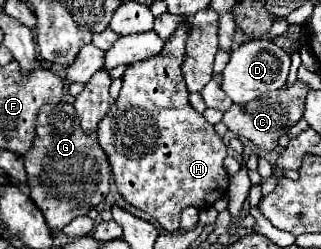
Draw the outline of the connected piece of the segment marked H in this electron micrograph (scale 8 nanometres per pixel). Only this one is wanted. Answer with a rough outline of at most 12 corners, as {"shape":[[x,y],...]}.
{"shape":[[189,29],[129,65],[97,129],[117,191],[165,231],[229,187],[187,101]]}

